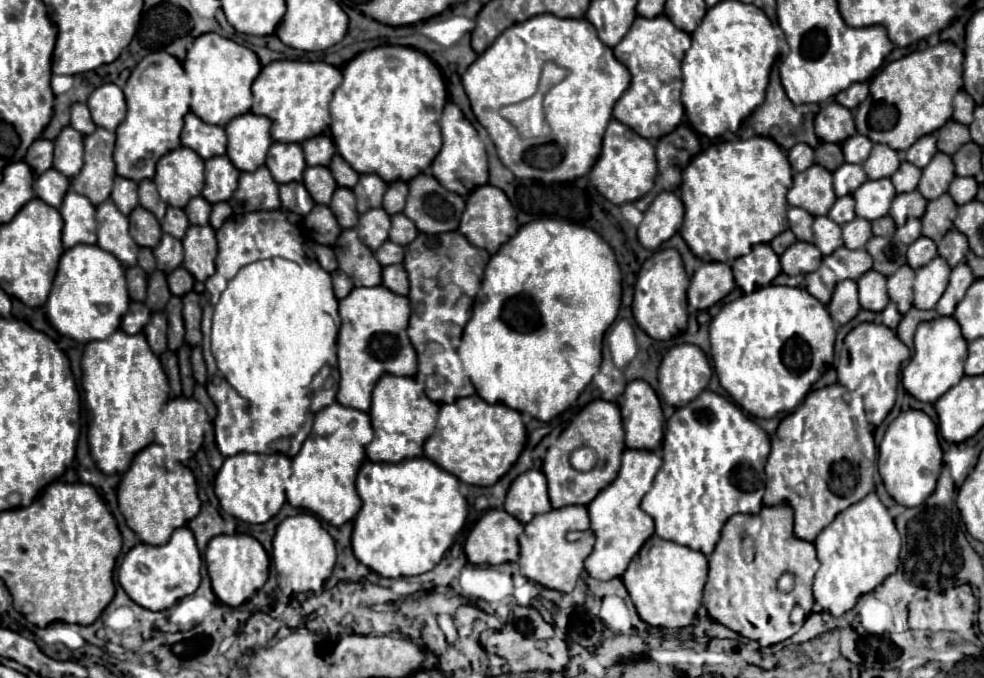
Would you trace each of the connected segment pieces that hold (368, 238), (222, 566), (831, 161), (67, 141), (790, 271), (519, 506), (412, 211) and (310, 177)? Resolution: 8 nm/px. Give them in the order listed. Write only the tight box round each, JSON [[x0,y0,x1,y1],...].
[[356,208,390,250],[204,534,268,608],[814,144,844,172],[54,126,84,178],[782,242,822,276],[504,470,550,524],[404,174,464,234],[304,166,336,204]]

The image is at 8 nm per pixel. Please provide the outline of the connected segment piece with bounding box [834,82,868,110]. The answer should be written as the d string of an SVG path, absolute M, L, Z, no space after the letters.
M860 82L860 84L854 84L850 88L846 88L842 94L838 94L834 100L840 104L840 106L846 106L848 110L854 110L868 94L868 84L866 82Z

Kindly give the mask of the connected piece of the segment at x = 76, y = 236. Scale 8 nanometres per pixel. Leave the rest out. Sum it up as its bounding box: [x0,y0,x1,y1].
[60,190,96,248]

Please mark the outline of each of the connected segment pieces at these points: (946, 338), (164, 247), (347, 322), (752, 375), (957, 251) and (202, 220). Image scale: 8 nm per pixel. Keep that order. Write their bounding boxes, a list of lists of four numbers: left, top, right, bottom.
[[902,316,968,404],[154,234,184,274],[336,286,418,412],[710,286,836,418],[938,230,968,268],[184,196,212,226]]

